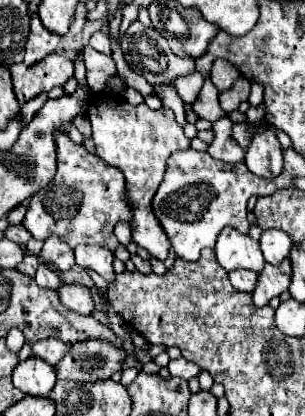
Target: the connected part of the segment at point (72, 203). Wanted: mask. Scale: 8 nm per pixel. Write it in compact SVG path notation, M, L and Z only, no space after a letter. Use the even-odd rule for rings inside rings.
M60 129L54 131L58 171L48 187L42 187L32 195L28 203L26 217L22 225L30 231L34 239L46 239L52 233L68 241L70 247L76 245L104 245L110 251L118 247L114 237L114 225L118 221L130 221L132 213L128 203L124 203L124 175L100 161L100 157L88 153L82 145L76 145Z

